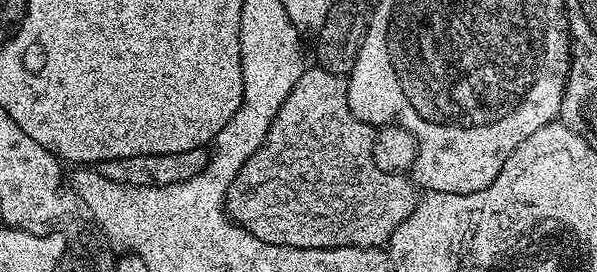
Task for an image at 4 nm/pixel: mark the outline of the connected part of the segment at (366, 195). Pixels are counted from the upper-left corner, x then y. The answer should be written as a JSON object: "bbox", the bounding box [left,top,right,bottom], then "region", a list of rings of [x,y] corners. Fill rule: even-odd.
{"bbox":[227,65,417,249],"region":[[[318,65],[308,66],[297,85],[293,85],[293,93],[285,97],[285,105],[281,105],[277,117],[273,117],[261,149],[233,177],[227,190],[228,215],[253,237],[269,245],[297,249],[379,249],[390,244],[397,225],[413,213],[417,188],[406,174],[394,175],[377,169],[377,161],[373,161],[375,132],[372,124],[361,121],[349,109],[344,76],[329,73]]]}

